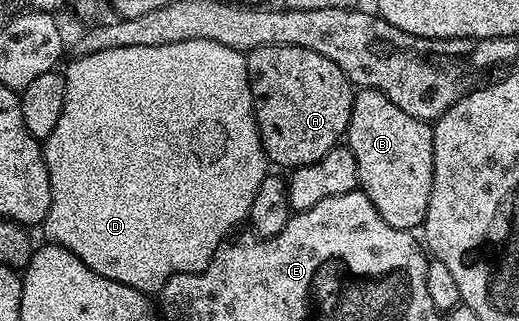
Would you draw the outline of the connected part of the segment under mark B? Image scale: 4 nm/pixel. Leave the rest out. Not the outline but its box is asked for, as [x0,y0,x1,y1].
[345,89,434,231]

